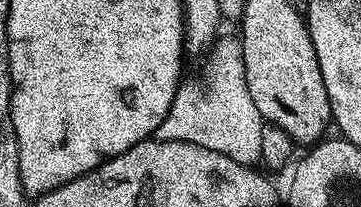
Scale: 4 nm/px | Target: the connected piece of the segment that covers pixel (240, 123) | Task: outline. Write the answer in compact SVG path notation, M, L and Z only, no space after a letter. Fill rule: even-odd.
M218 35L204 60L205 81L201 88L178 88L171 110L167 110L167 118L163 118L156 130L156 139L203 146L227 154L227 158L240 164L256 165L261 159L259 141L263 139L263 121L255 102L251 102L251 90L247 90L240 39L236 35Z

